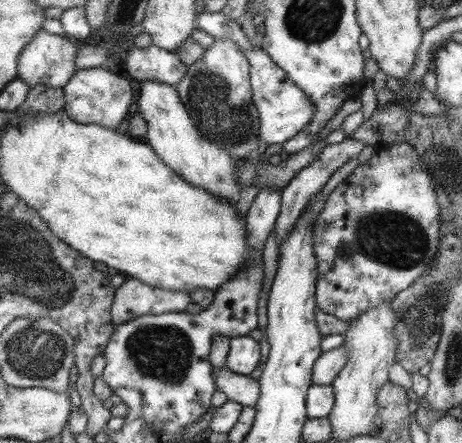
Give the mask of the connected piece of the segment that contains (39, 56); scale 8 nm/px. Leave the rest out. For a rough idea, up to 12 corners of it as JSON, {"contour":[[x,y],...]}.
{"contour":[[41,29],[23,48],[16,78],[63,88],[83,41]]}

